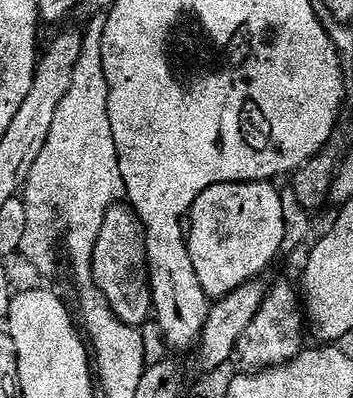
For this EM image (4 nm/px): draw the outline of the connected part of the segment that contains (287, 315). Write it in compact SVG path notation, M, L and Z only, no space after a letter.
M276 283L267 288L262 309L250 321L250 326L236 346L235 358L240 359L241 368L255 373L263 371L266 367L280 367L283 363L289 363L291 359L297 359L300 352L305 350L304 327L306 331L306 312L302 306L301 296L288 283Z

